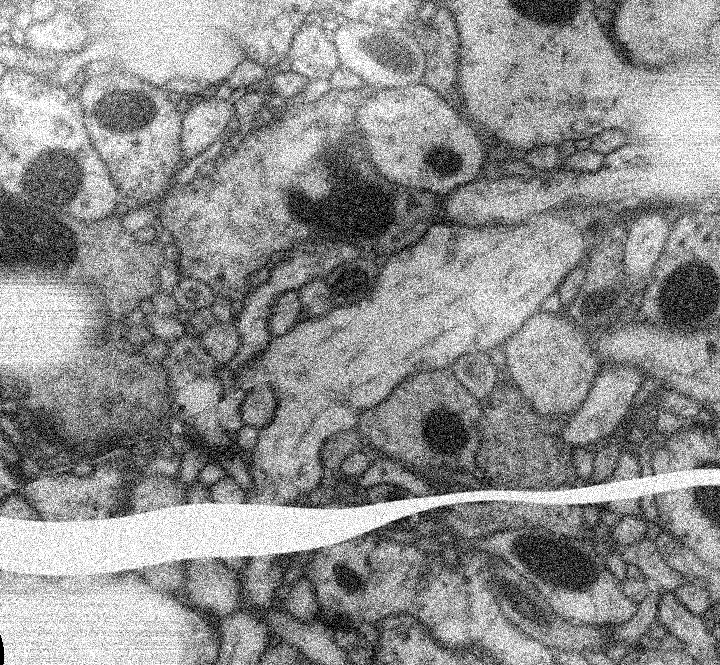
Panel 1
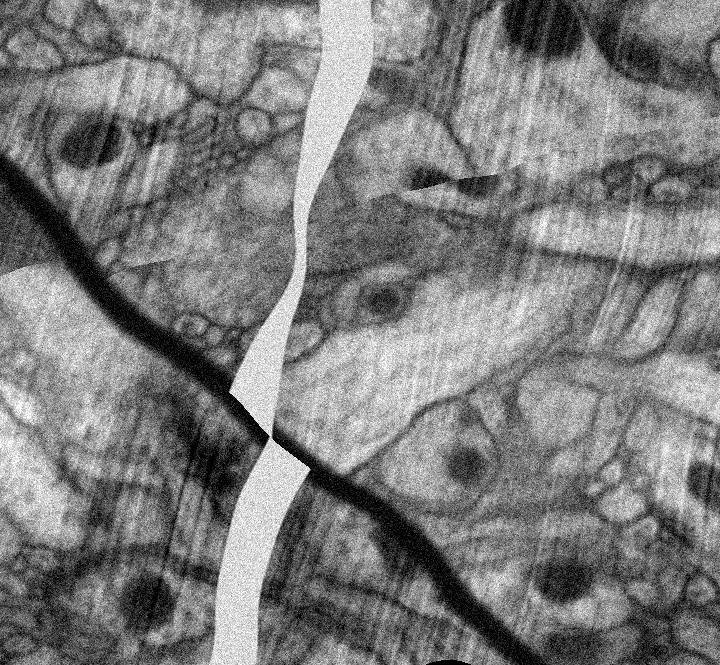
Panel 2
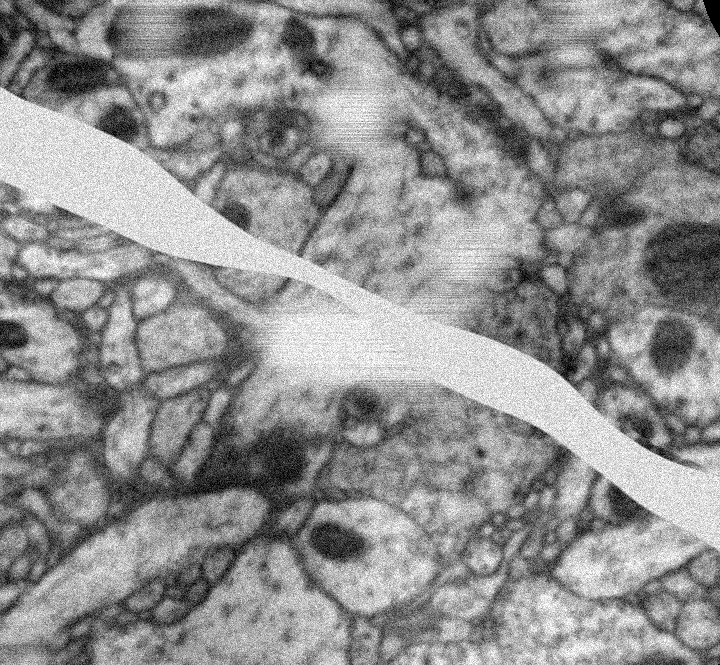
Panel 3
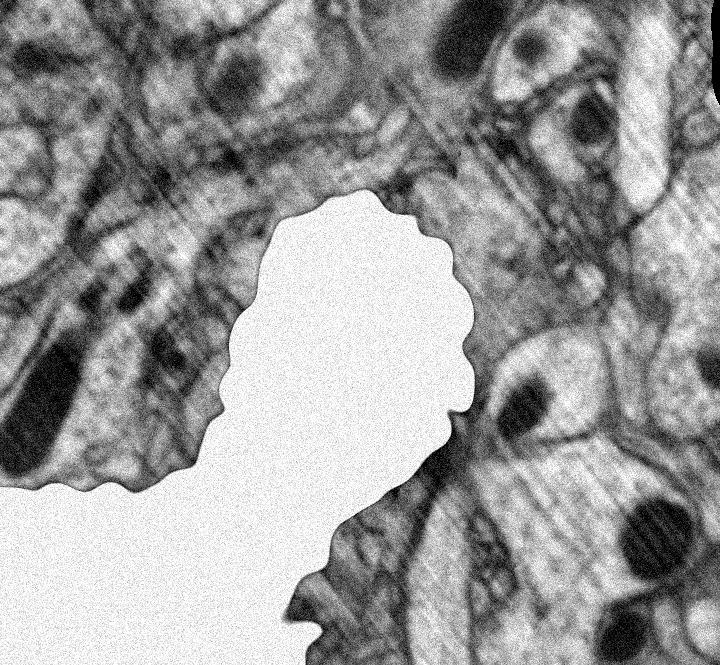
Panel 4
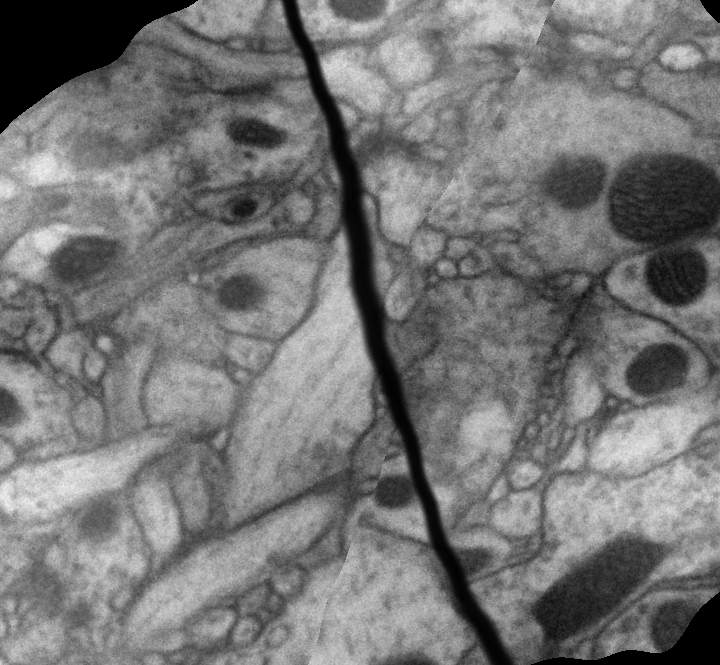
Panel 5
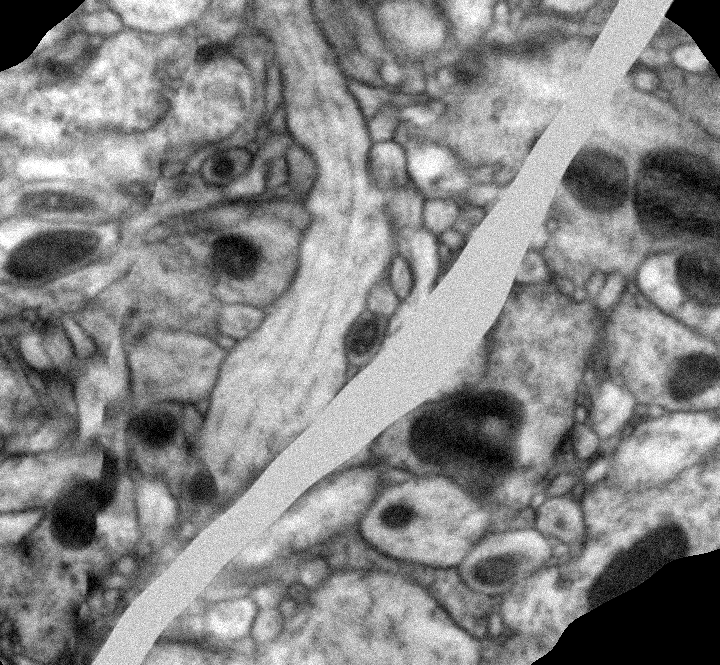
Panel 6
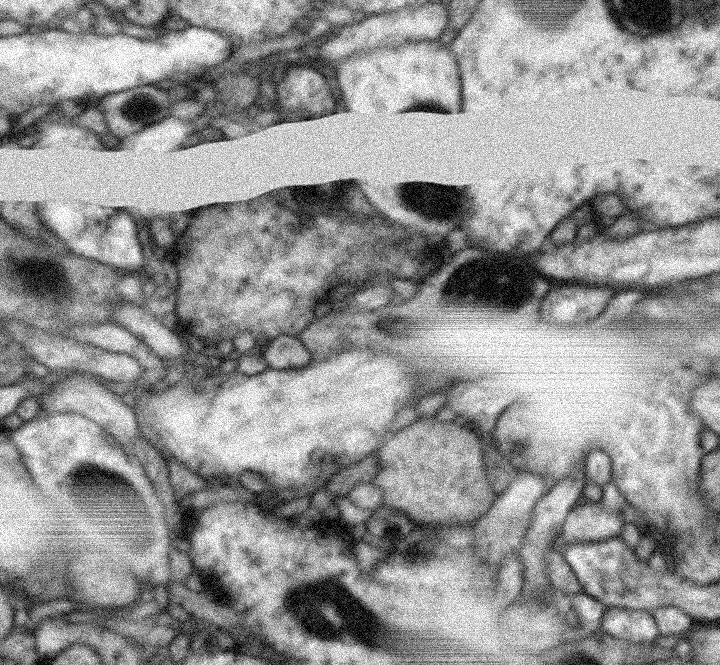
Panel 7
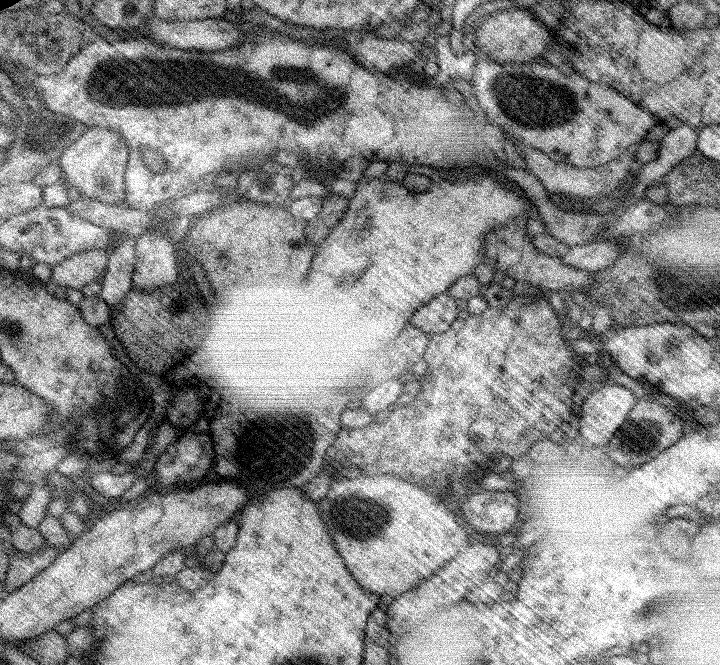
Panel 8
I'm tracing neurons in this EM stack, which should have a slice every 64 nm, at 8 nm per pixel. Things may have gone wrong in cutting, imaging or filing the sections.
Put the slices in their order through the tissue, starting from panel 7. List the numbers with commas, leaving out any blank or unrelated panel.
7, 8, 4, 3, 2, 5, 1, 6

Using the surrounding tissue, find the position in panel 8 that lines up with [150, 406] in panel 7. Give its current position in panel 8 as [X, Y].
[536, 205]

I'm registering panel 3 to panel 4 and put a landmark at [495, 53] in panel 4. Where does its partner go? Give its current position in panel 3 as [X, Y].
[653, 306]

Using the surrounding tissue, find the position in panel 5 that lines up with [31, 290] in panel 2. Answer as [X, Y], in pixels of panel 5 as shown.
[652, 135]

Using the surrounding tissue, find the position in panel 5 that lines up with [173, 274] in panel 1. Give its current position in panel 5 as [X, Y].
[509, 264]

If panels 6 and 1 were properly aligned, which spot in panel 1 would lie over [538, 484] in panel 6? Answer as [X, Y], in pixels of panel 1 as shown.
[310, 100]

